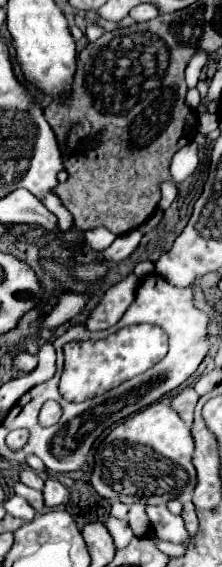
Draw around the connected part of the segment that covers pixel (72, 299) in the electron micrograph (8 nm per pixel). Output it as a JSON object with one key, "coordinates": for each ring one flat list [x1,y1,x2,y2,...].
{"coordinates":[[64,293,62,299,60,299,60,303,56,305,56,309,54,309,48,317,44,317,40,329,42,329,42,331,44,331,44,329,50,329,50,331,52,331,52,329,60,327,62,323,70,321,76,313,80,313,80,309,88,303,88,299,90,299,88,293,82,293,82,295]]}

